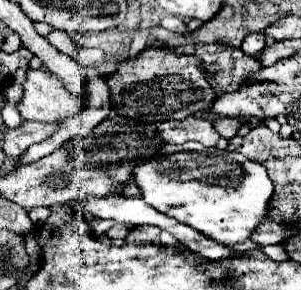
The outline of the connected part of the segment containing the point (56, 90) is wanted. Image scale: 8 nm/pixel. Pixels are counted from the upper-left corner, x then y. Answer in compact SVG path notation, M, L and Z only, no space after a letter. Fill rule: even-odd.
M27 70L19 112L25 120L55 122L81 112L83 102L73 96L49 70Z

